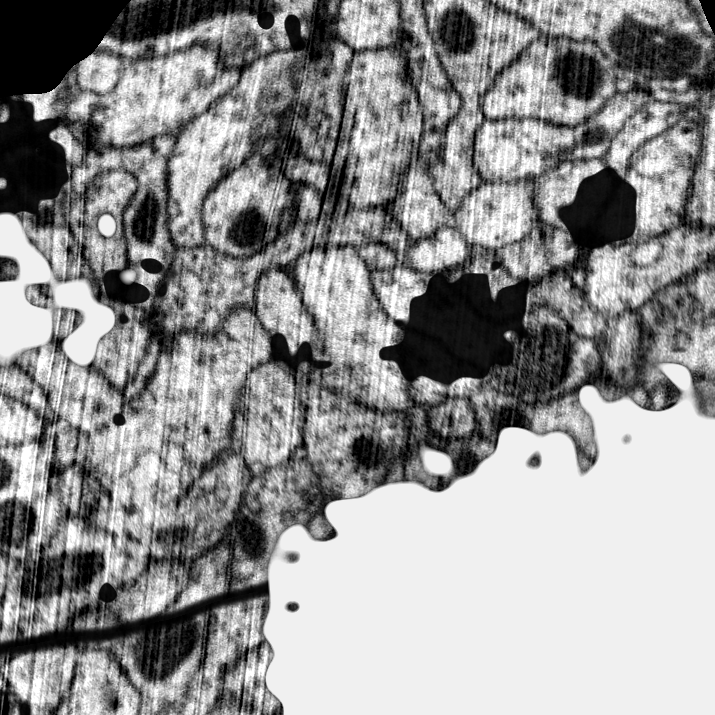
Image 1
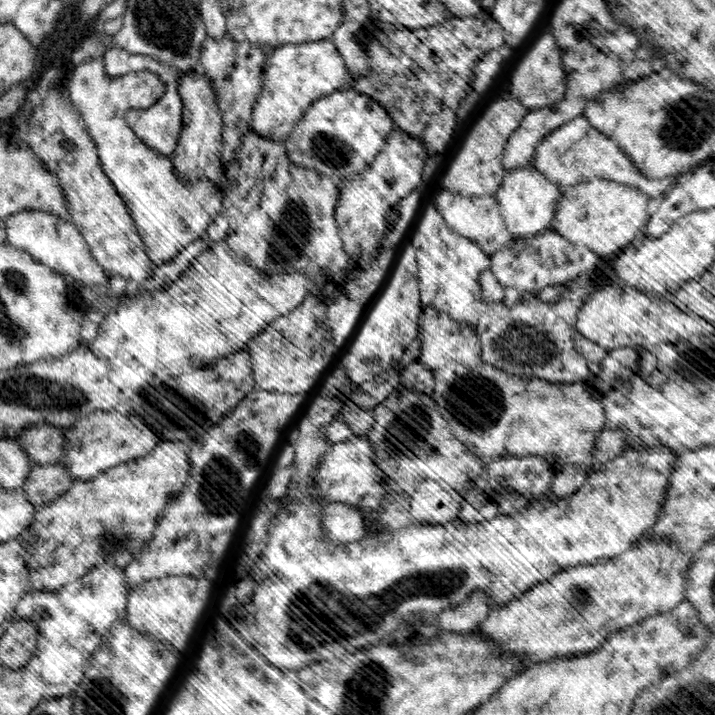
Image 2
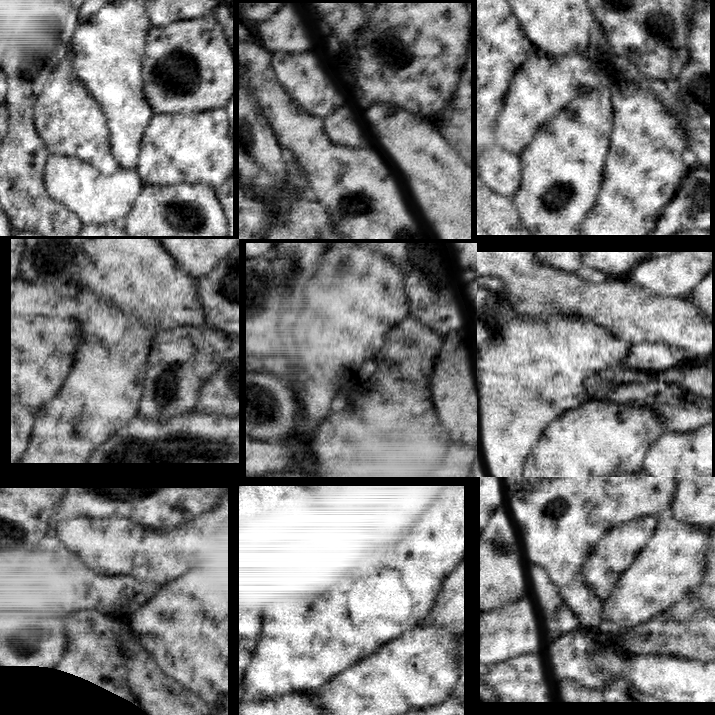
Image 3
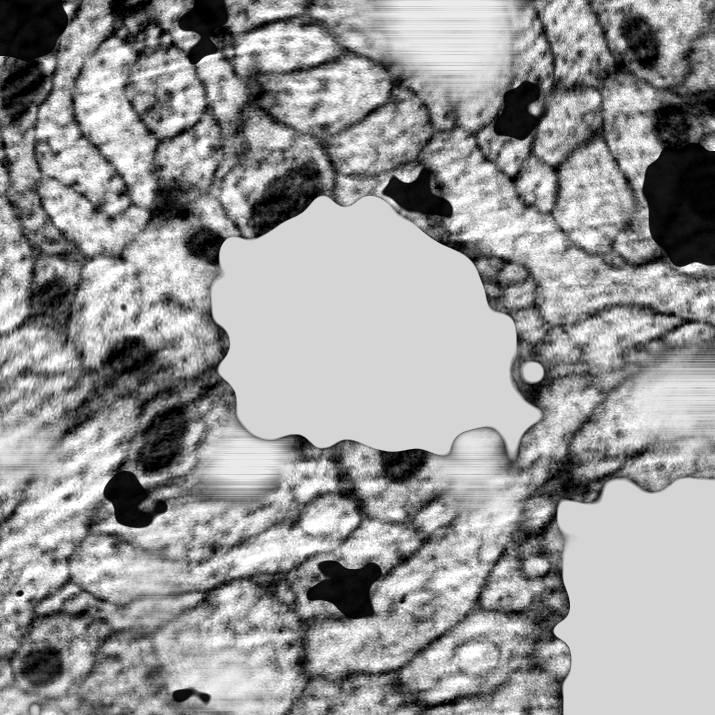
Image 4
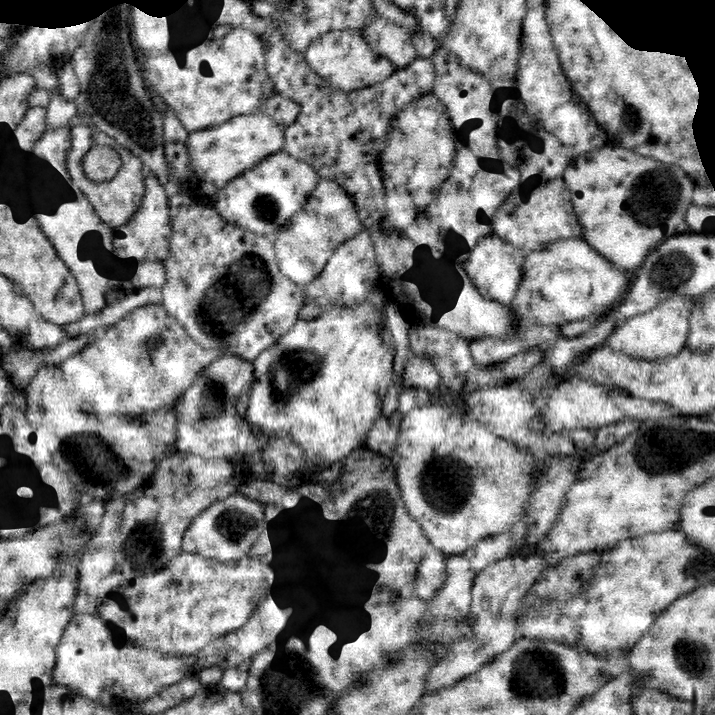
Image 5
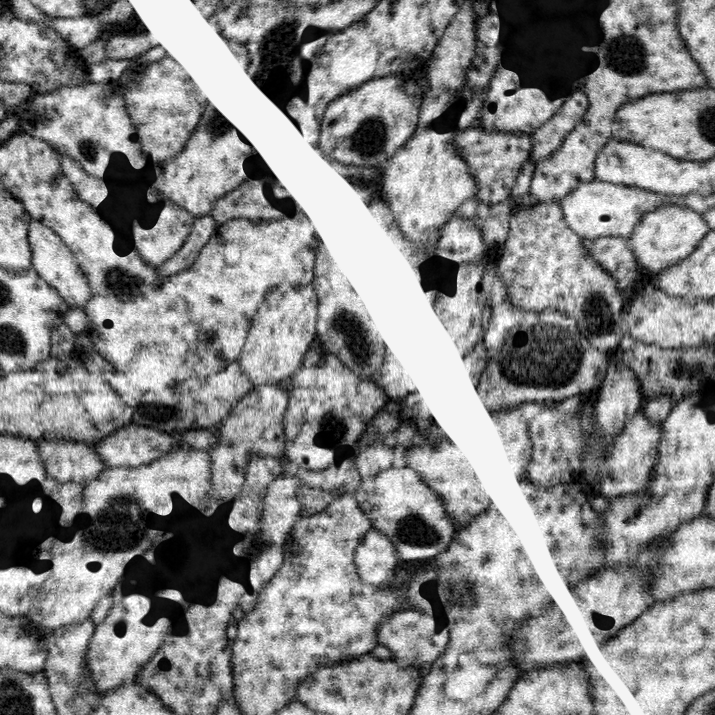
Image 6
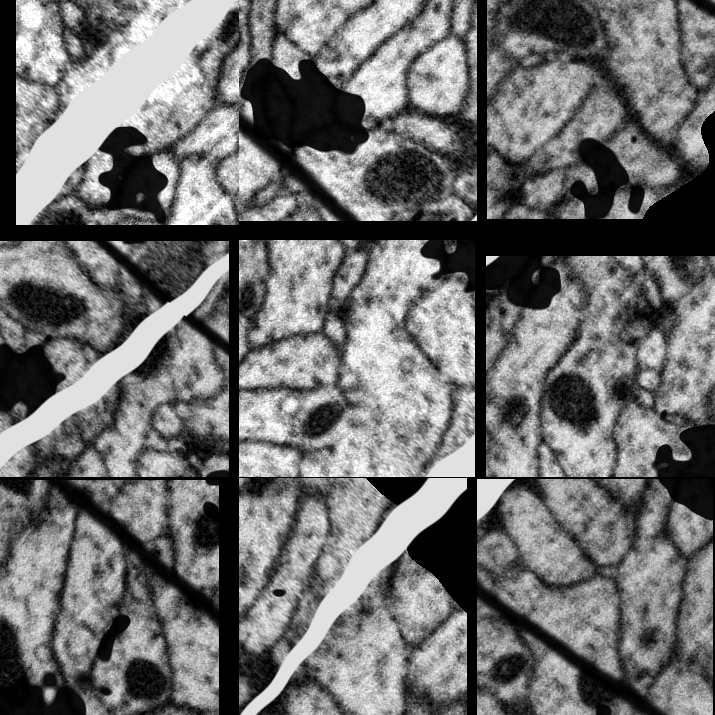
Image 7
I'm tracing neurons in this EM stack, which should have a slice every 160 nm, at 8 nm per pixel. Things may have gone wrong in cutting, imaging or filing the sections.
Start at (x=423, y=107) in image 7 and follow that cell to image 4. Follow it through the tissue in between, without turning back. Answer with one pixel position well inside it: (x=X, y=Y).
(x=595, y=193)

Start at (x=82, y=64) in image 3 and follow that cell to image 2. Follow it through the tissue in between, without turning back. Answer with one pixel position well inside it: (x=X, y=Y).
(x=167, y=213)

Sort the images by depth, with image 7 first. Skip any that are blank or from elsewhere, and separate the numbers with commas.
7, 6, 1, 2, 5, 4, 3

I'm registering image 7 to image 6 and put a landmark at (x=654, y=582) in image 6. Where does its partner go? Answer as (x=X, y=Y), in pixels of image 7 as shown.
(x=663, y=588)

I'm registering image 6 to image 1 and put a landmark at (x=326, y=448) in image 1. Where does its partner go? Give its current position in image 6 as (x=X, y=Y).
(x=300, y=400)

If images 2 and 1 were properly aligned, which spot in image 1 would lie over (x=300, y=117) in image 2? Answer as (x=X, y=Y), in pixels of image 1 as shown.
(x=193, y=215)

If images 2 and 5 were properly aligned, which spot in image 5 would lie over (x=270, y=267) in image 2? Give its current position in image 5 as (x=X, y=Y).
(x=217, y=318)

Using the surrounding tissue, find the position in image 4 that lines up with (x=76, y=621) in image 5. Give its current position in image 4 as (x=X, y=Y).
(x=99, y=537)

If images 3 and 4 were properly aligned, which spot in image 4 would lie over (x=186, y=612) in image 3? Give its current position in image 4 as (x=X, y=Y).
(x=205, y=625)

